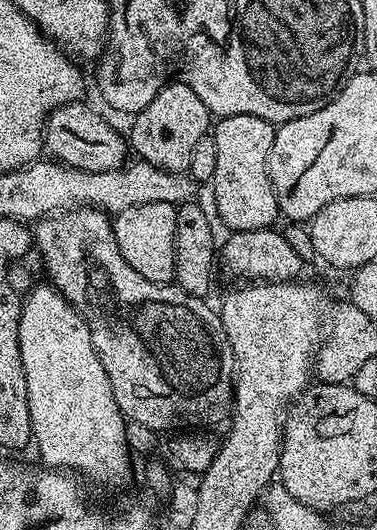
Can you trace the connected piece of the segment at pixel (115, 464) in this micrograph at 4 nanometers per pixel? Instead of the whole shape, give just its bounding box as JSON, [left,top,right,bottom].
[20,284,134,486]

